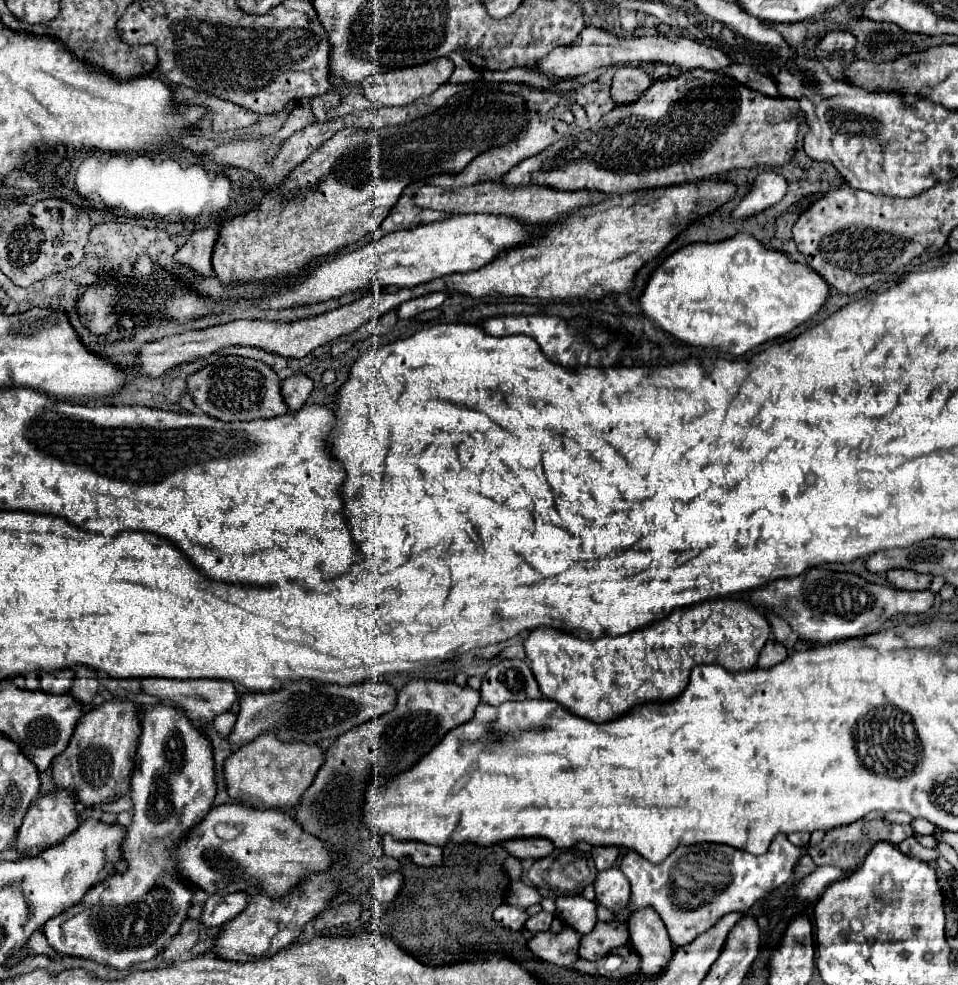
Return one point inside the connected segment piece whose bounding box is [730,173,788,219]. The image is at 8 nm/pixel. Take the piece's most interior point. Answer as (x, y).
(773, 187)

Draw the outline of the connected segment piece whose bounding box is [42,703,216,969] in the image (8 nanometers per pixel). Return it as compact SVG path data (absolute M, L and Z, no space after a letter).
M142 705L138 709L138 719L142 725L140 745L134 759L134 775L132 775L132 801L134 801L134 821L126 827L126 839L122 845L124 859L128 863L128 873L116 873L104 883L96 885L88 895L70 911L70 919L58 927L58 919L50 919L44 925L44 935L50 947L64 955L90 957L100 963L108 963L116 969L130 969L138 963L150 961L160 949L168 945L168 941L178 933L182 921L186 919L192 891L188 885L178 879L172 871L170 845L176 843L188 829L192 829L208 809L212 807L212 799L216 793L214 783L214 753L212 743L206 735L200 735L192 721L184 715L184 711L174 709L172 705Z

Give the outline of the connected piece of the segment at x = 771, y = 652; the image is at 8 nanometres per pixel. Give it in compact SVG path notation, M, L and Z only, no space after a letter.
M768 639L768 643L764 645L760 659L758 659L758 667L760 669L770 669L778 663L782 663L788 657L788 651L776 641L776 639Z

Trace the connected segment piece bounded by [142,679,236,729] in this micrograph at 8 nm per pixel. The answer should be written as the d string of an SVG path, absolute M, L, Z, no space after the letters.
M144 679L142 691L148 695L158 697L160 701L174 701L180 709L186 711L186 715L194 721L198 729L204 729L206 723L212 723L212 719L224 711L230 709L230 705L236 701L236 689L230 681L218 681L218 679L194 679L194 681L176 681L176 679Z

